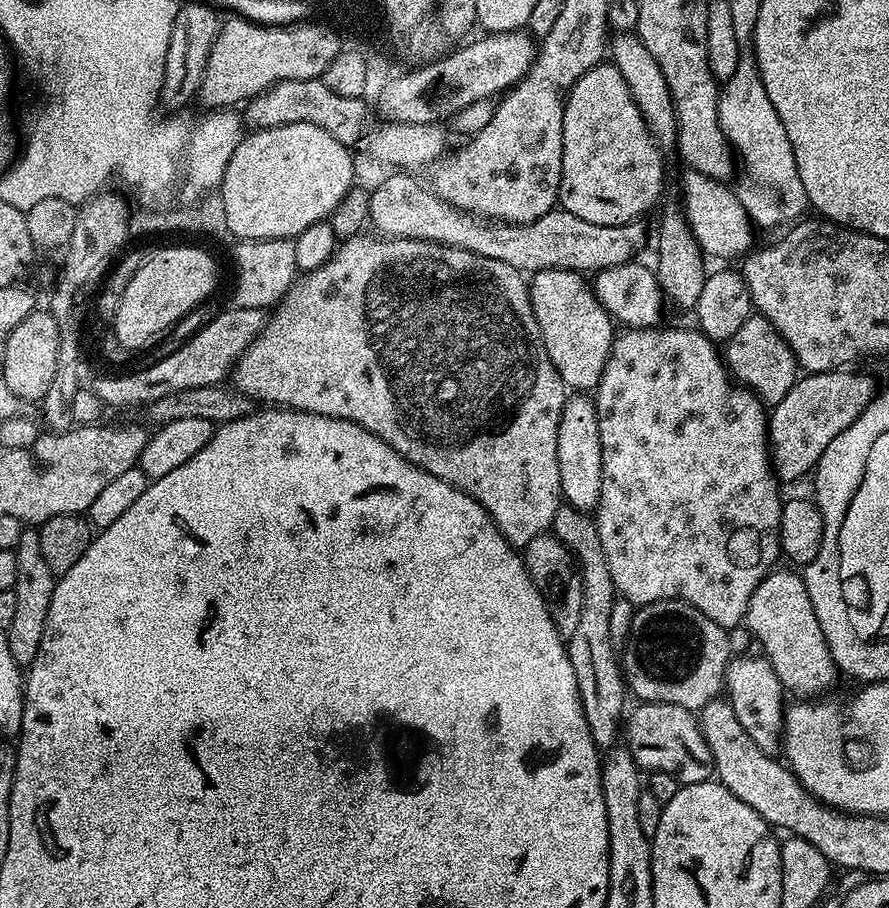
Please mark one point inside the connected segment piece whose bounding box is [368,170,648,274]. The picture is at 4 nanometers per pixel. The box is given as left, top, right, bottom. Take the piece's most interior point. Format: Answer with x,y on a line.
399,207

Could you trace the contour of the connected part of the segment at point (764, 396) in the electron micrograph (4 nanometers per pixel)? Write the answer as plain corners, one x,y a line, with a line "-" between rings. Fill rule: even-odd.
753,314
742,322
738,334
727,340
722,348
722,359
735,383
748,388
765,405
782,402
798,379
796,355
766,317

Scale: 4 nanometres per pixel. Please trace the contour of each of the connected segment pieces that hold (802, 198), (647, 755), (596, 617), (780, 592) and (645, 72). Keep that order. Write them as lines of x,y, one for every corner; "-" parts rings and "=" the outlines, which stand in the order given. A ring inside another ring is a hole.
741,55
734,78
720,88
718,122
722,126
722,134
726,134
732,145
733,153
744,159
744,165
738,168
740,181
734,184
734,191
753,225
757,229
776,228
779,224
788,226
799,221
807,213
804,211
809,211
810,205
802,178
798,178
794,150
790,146
790,138
786,138
786,126
782,126
778,110
774,110
774,102
770,102
766,86
762,86
762,74
756,65
755,55
=
640,702
637,708
627,713
626,723
622,728
622,736
626,741
628,753
634,758
634,762
645,773
668,772
680,781
681,785
697,784
713,779
712,755
710,746
706,746
706,738
702,738
699,719
694,715
693,709
674,706
673,704
649,704
=
566,502
561,503
560,508
554,514
554,522
550,532
551,535
558,538
558,542
562,542
562,546
566,546
566,550
572,555
580,574
580,581
582,582
582,615
580,615
574,634
567,637
566,647
570,658
570,666
574,666
574,678
578,678
580,705
582,706
582,714
586,714
586,726
590,726
590,738
594,738
597,748
608,750
617,743
618,733
622,728
622,717
626,712
626,707
624,708
626,681
622,673
622,664
618,659
618,653
610,643
609,629
610,610
618,599
618,593
614,582
610,578
610,566
606,566
606,554
602,554
602,538
598,538
596,521
591,515
579,512
577,508
571,508
=
769,571
748,603
746,628
760,643
759,651
774,666
780,685
796,698
816,698
827,693
838,677
828,640
814,614
803,575
797,572
=
616,34
610,40
610,60
616,65
618,74
626,78
626,86
642,114
648,127
648,133
655,138
661,149
675,149
676,145
676,111
670,94
670,86
666,86
666,78
662,78
662,70
650,50
635,34

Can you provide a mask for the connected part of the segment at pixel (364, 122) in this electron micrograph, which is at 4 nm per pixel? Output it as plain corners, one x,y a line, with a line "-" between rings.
320,78
287,80
273,84
255,100
247,101
242,120
252,130
306,122
310,126
318,126
318,130
326,130
326,134
330,134
330,138
338,138
338,142
355,146
360,140
360,135
368,128
368,108
364,103
365,101
358,97
344,98
336,94

